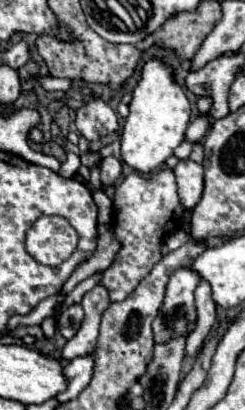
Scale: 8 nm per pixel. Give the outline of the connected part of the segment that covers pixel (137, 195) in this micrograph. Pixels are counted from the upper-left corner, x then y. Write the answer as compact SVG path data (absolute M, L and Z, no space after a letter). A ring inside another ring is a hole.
M159 170L151 176L143 176L139 172L129 174L123 180L123 184L115 188L113 204L115 204L113 226L115 226L117 240L121 242L121 250L117 252L115 262L103 272L101 284L109 290L109 298L113 302L121 302L159 262L161 258L159 246L169 232L181 226L185 208L179 202L175 176L171 170Z

